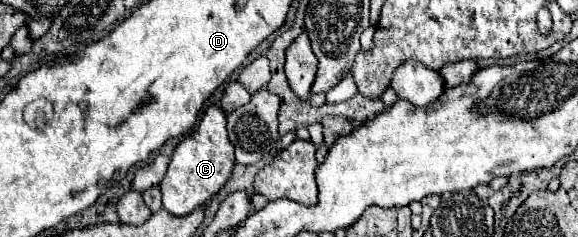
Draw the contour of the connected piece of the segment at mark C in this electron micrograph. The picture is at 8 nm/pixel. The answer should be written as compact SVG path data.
M210 105L198 125L198 137L188 135L184 137L168 163L168 171L164 179L160 181L160 191L162 191L162 207L176 217L188 215L192 209L204 205L212 195L218 193L218 189L230 179L234 167L234 145L228 139L226 133L226 113Z

